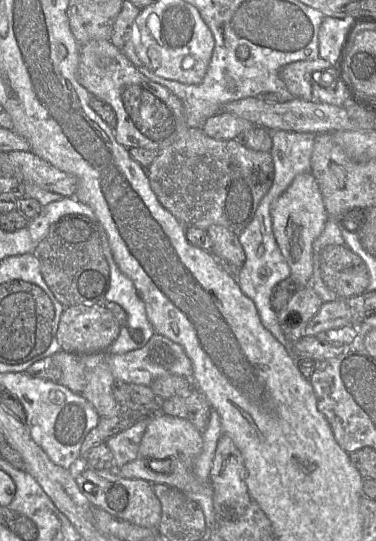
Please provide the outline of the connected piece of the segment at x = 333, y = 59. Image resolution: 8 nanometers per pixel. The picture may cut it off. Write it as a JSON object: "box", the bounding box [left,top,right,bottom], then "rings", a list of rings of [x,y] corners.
{"box":[318,16,355,68],"rings":[[[325,16],[322,21],[318,33],[319,57],[331,63],[334,68],[354,22],[355,18],[351,16]]]}

